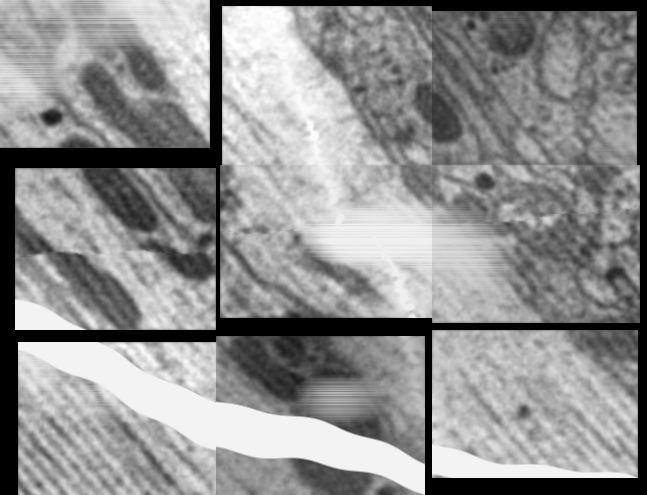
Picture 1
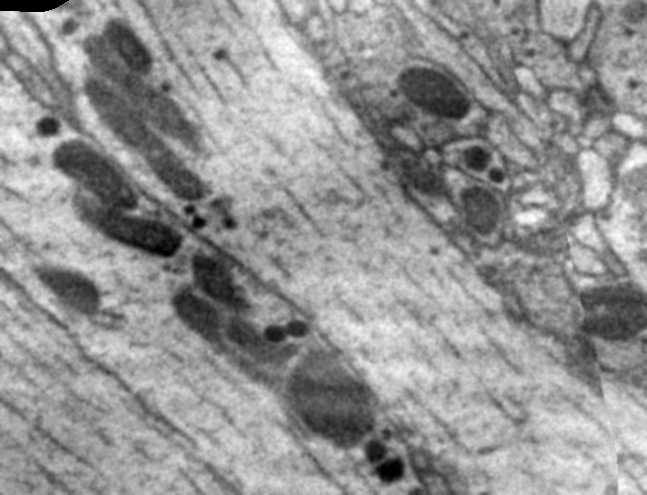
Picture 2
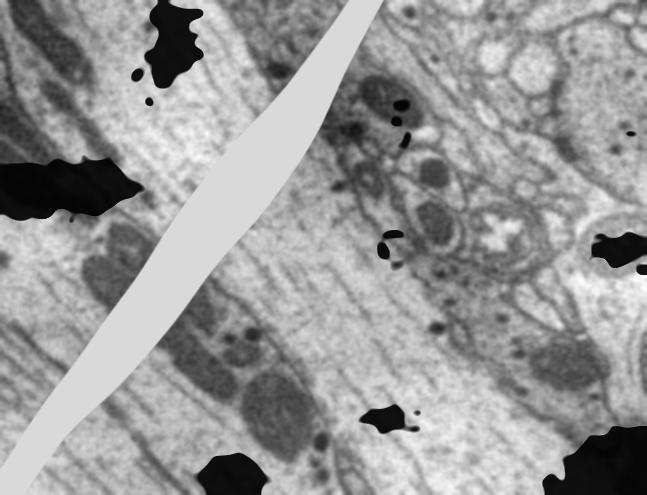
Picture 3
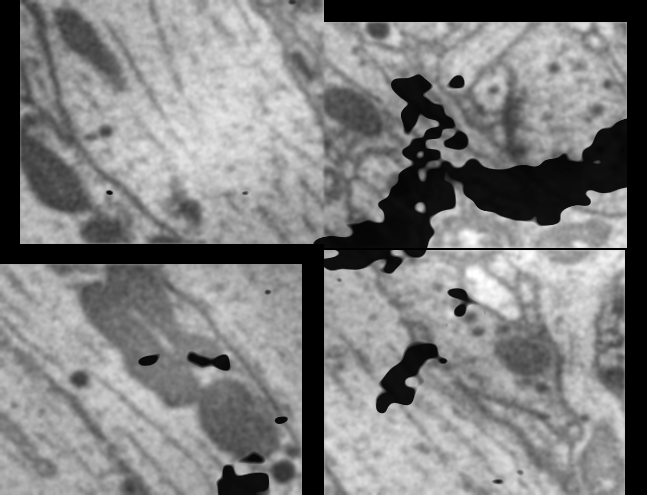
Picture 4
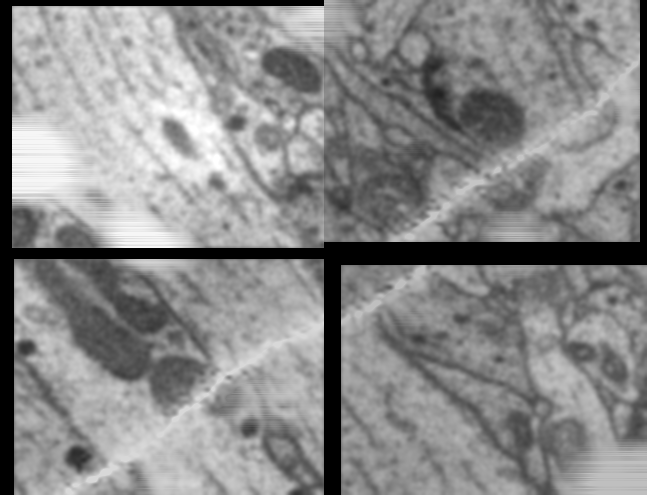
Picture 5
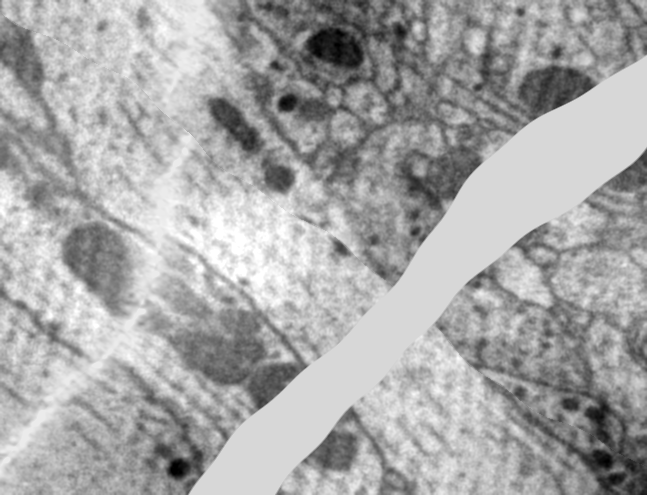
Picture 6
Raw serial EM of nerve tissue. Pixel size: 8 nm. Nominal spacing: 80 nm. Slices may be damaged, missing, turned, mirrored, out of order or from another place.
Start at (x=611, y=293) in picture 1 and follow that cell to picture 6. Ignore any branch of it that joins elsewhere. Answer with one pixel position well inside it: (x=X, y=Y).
(x=514, y=271)

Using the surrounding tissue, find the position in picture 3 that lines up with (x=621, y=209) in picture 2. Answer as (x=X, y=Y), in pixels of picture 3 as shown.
(x=586, y=267)

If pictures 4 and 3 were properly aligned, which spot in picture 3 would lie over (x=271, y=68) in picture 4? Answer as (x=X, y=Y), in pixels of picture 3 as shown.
(x=227, y=56)

